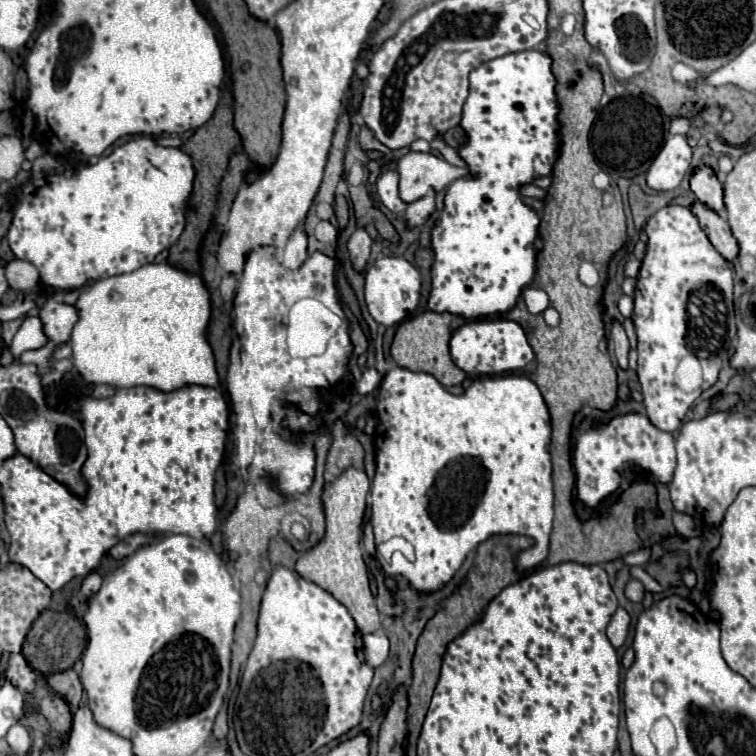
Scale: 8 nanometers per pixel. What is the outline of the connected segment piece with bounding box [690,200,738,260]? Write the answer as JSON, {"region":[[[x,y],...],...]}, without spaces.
{"region":[[[694,202],[692,204],[692,214],[698,218],[702,230],[706,232],[708,240],[712,242],[712,246],[726,258],[726,260],[734,260],[738,254],[738,244],[730,232],[730,226],[724,218],[720,218],[714,210],[710,210],[708,206],[704,206],[702,202]]]}

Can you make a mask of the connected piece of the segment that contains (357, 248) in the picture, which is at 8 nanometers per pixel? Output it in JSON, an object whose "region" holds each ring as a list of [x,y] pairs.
{"region":[[[356,228],[356,232],[348,240],[348,252],[356,270],[366,268],[366,262],[370,258],[370,246],[372,246],[372,238],[366,232],[366,228]]]}

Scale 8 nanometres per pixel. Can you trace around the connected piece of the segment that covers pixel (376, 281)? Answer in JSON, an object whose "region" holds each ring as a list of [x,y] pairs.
{"region":[[[384,256],[366,270],[366,304],[378,324],[394,326],[402,322],[420,300],[420,272],[404,258]]]}

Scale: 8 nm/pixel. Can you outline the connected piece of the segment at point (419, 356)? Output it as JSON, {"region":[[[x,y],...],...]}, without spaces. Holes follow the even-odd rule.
{"region":[[[430,310],[422,312],[418,316],[410,318],[410,320],[404,320],[398,326],[392,348],[390,348],[390,354],[392,354],[394,362],[400,364],[402,368],[408,368],[408,370],[414,370],[414,372],[428,372],[442,386],[462,384],[464,378],[466,378],[466,372],[460,370],[450,358],[452,332],[462,324],[464,324],[464,320],[460,316],[454,316],[454,314],[446,314],[446,312],[436,314],[436,312],[430,312]],[[398,356],[400,356],[400,362],[398,362]]]}

